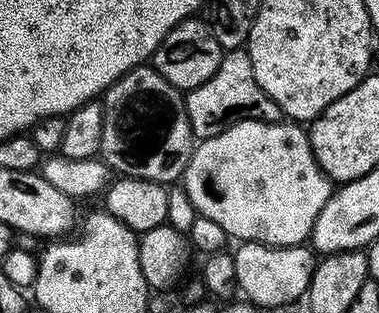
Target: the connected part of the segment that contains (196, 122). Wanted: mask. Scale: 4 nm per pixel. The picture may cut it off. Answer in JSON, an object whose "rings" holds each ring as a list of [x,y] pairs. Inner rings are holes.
{"rings":[[[244,47],[227,50],[222,63],[218,63],[218,71],[214,71],[202,87],[184,93],[184,106],[190,119],[192,136],[196,139],[218,135],[240,121],[276,123],[282,117],[278,103],[274,103],[274,99],[258,87],[258,79],[254,79],[254,63],[250,63],[250,55]]]}

